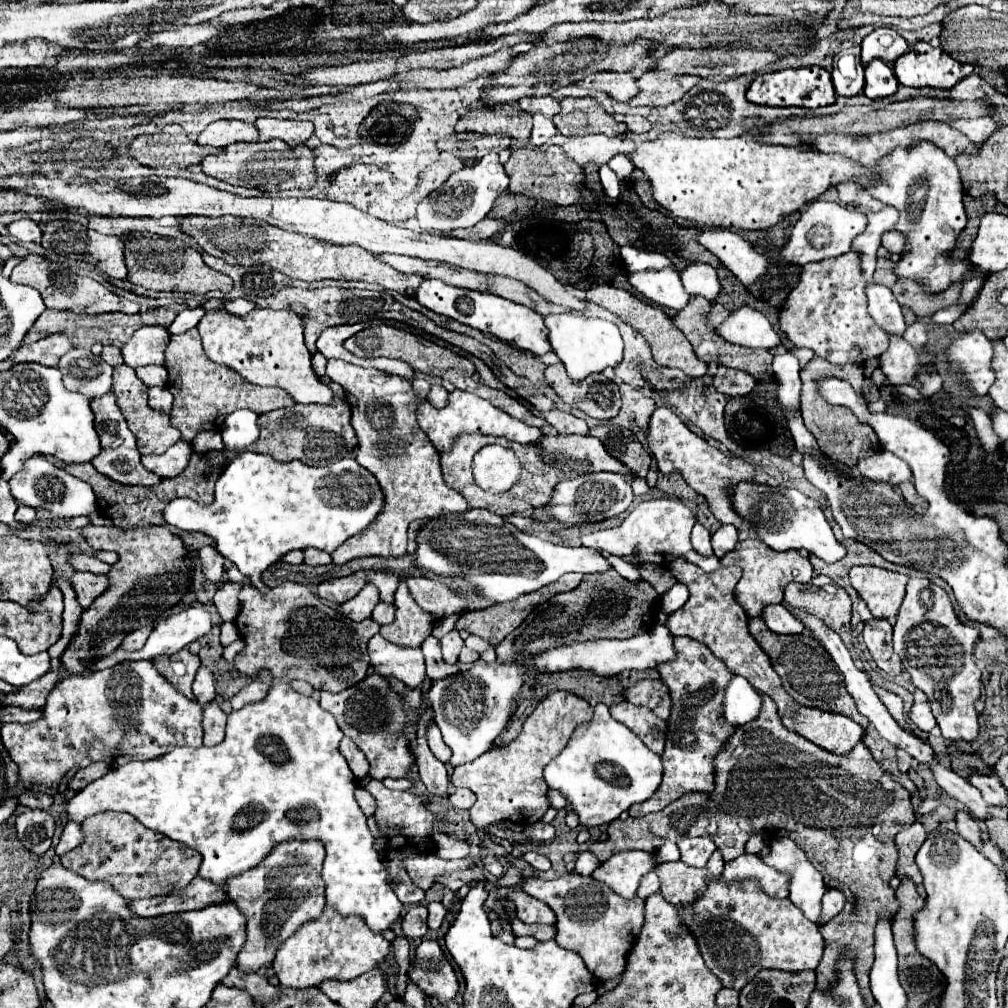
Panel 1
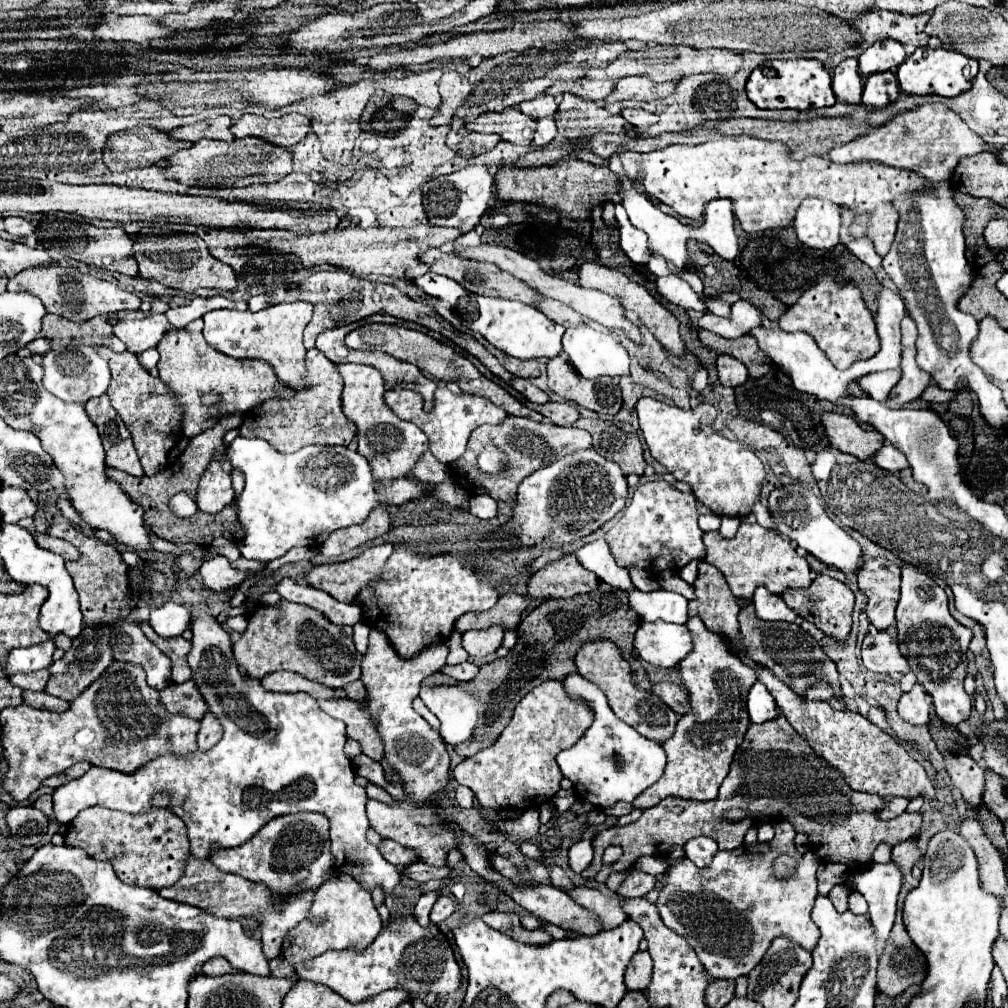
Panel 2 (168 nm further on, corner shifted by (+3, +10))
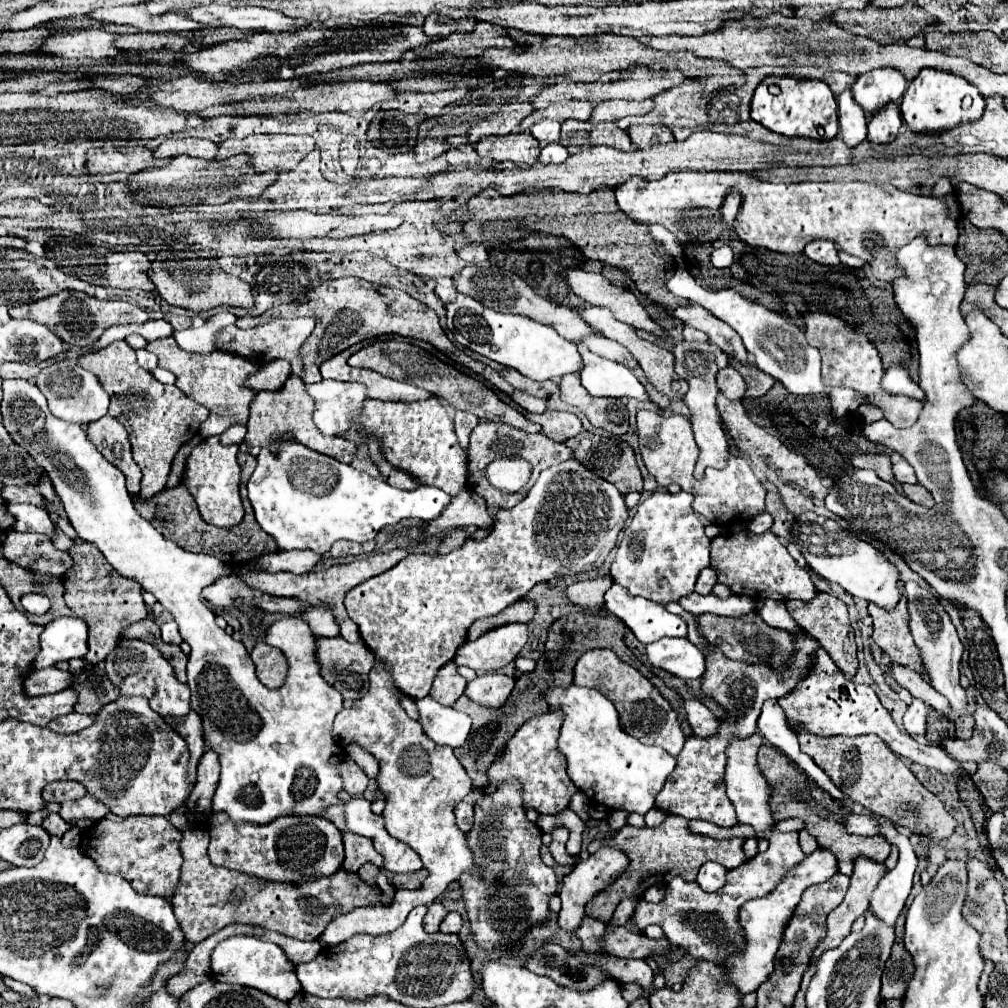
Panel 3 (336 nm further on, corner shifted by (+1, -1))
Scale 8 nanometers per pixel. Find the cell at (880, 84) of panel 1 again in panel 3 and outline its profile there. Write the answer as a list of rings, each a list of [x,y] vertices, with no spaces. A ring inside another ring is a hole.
[[[896,103],[886,105],[880,113],[872,117],[868,123],[868,141],[882,145],[882,143],[892,143],[902,127],[902,115]]]

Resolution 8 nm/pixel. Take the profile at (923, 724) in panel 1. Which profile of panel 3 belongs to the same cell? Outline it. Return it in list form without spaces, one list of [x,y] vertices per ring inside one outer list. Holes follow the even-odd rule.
[[[914,699],[908,705],[908,711],[904,713],[904,727],[912,737],[924,735],[924,731],[926,731],[926,705],[920,699]]]

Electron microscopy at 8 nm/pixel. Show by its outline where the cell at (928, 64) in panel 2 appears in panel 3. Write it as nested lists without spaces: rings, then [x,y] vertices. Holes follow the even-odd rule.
[[[924,69],[920,75],[908,85],[906,93],[900,101],[902,119],[914,133],[940,133],[950,131],[952,127],[958,127],[966,121],[976,121],[984,113],[984,97],[978,93],[974,85],[970,85],[966,79],[938,71],[938,69]]]

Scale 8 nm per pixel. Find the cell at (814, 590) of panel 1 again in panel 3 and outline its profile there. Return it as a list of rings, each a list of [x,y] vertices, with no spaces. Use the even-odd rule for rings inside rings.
[[[818,593],[812,601],[786,601],[786,607],[792,615],[792,619],[810,635],[814,635],[820,645],[826,649],[826,653],[832,657],[836,667],[848,675],[854,677],[858,671],[858,659],[856,659],[856,641],[854,641],[854,629],[850,627],[848,609],[846,605],[828,593]]]

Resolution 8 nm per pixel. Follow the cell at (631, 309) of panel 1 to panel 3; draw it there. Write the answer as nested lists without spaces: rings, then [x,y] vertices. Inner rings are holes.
[[[566,269],[566,283],[586,303],[608,307],[616,315],[616,319],[636,329],[650,331],[670,343],[666,333],[648,317],[646,309],[638,303],[638,299],[630,291],[610,285],[600,273],[588,273],[582,269]]]

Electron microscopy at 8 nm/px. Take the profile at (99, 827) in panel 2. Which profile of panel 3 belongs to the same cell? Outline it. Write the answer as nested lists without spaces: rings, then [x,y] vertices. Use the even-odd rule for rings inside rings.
[[[136,815],[124,821],[102,819],[92,829],[82,833],[80,851],[96,861],[100,871],[124,877],[134,891],[170,899],[176,891],[180,877],[180,839],[182,833],[166,817]]]

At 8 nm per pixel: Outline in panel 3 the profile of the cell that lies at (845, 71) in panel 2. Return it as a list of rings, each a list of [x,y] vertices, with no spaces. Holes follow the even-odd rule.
[[[844,91],[838,97],[838,115],[840,115],[840,137],[848,147],[856,147],[866,141],[866,115],[854,103],[852,91]]]

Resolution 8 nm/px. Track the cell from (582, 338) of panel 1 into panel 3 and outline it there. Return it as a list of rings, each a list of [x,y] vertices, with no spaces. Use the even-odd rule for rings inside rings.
[[[582,351],[584,369],[580,371],[582,385],[594,397],[628,397],[638,401],[650,401],[644,385],[636,379],[636,375],[620,363],[608,361],[596,353]]]

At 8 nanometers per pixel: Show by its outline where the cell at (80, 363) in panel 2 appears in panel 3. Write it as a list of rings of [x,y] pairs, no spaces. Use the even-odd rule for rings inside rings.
[[[60,361],[60,363],[44,367],[34,377],[34,383],[46,395],[50,413],[54,417],[58,417],[58,419],[64,419],[64,421],[76,423],[76,425],[88,425],[88,423],[96,421],[96,419],[100,419],[100,417],[104,417],[108,413],[110,395],[102,389],[102,385],[96,379],[96,375],[92,375],[86,369],[82,369],[74,361]]]

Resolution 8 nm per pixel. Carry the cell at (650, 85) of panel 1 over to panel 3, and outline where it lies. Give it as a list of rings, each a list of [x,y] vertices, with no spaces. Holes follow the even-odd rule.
[[[612,99],[604,103],[596,103],[590,121],[592,123],[608,123],[608,121],[618,121],[628,115],[646,115],[652,111],[654,101],[644,99],[644,101],[624,101],[624,99]]]

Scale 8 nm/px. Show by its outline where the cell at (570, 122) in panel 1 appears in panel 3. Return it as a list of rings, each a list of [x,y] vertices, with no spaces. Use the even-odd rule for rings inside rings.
[[[568,119],[562,123],[560,143],[570,153],[580,153],[596,145],[614,147],[618,151],[632,151],[632,141],[628,133],[622,131],[616,123],[590,123]]]

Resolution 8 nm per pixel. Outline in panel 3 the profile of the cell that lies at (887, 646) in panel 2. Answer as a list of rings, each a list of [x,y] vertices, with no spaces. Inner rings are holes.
[[[892,665],[886,673],[894,675],[894,679],[898,681],[898,685],[902,685],[904,689],[908,689],[912,693],[912,697],[922,699],[926,705],[934,707],[942,715],[948,715],[952,711],[948,707],[948,699],[944,699],[944,695],[940,695],[922,675],[916,675],[914,671],[910,671],[906,667],[900,667],[900,665]]]

